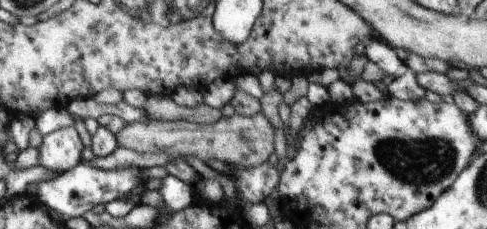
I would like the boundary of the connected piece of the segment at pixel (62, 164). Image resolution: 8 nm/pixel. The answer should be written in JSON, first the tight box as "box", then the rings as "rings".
{"box":[38,127,82,173],"rings":[[[64,127],[42,136],[38,164],[51,173],[65,173],[80,164],[82,144],[73,127]]]}

